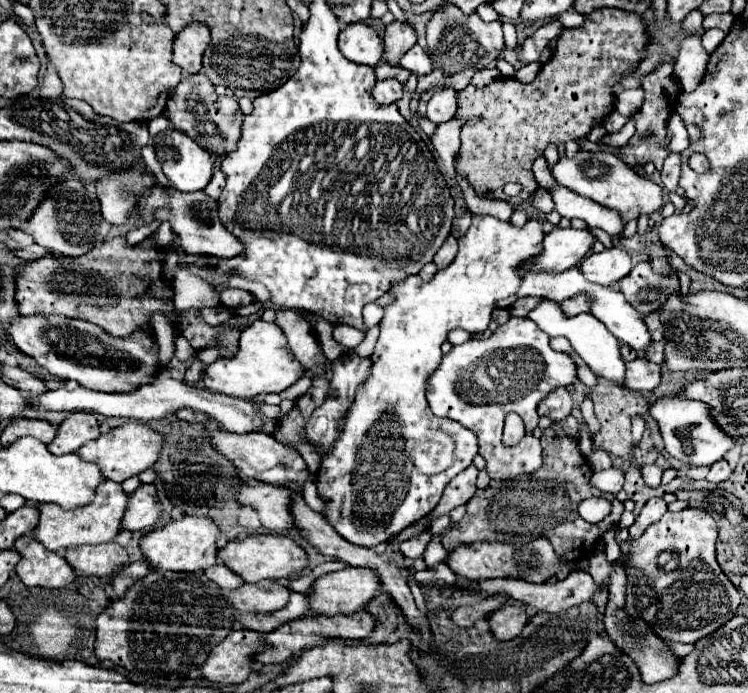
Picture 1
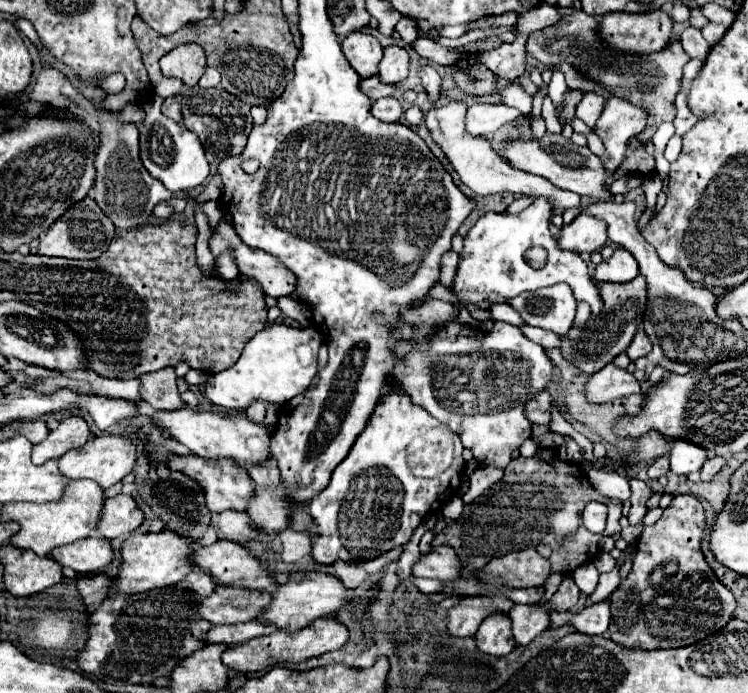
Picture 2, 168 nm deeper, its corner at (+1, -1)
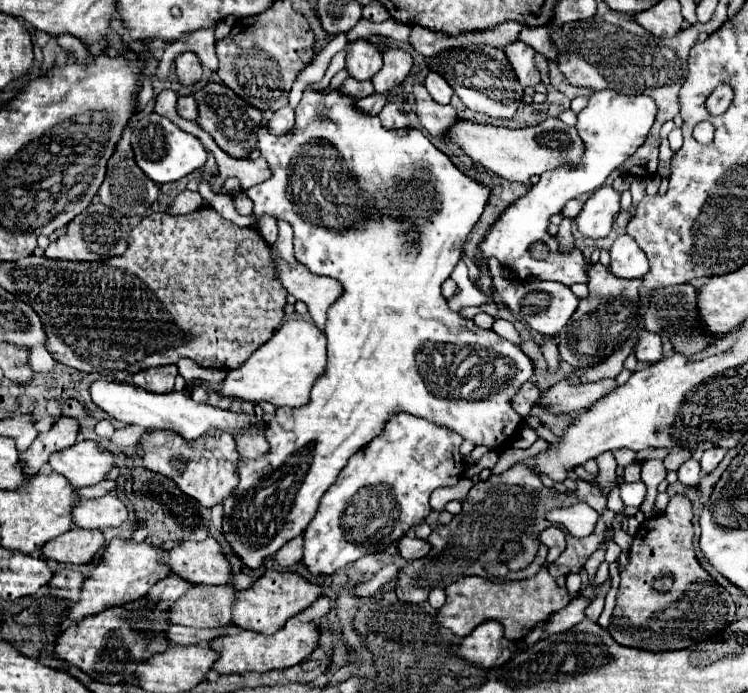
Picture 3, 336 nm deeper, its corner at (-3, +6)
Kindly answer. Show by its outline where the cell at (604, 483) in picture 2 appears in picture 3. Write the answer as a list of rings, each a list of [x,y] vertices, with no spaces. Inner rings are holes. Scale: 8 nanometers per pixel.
[[[642,481],[622,483],[620,493],[622,493],[622,501],[626,507],[640,507],[646,497],[646,485]]]

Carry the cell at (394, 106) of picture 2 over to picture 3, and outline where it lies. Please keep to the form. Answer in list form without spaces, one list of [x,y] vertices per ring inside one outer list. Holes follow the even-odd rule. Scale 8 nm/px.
[[[386,103],[378,117],[380,117],[380,121],[386,129],[406,129],[406,127],[410,127],[408,117],[398,109],[396,103]]]

